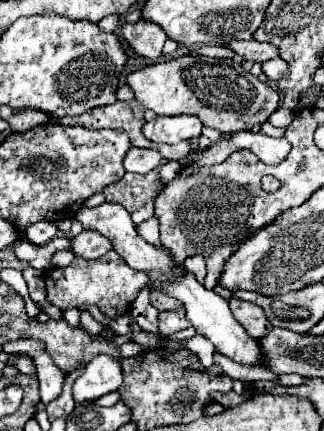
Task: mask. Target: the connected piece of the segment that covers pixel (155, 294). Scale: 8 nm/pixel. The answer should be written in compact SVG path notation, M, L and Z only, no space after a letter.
M151 291L151 305L153 305L157 311L173 311L173 309L179 309L179 307L181 307L179 299L169 297L169 295L163 293L163 291Z

